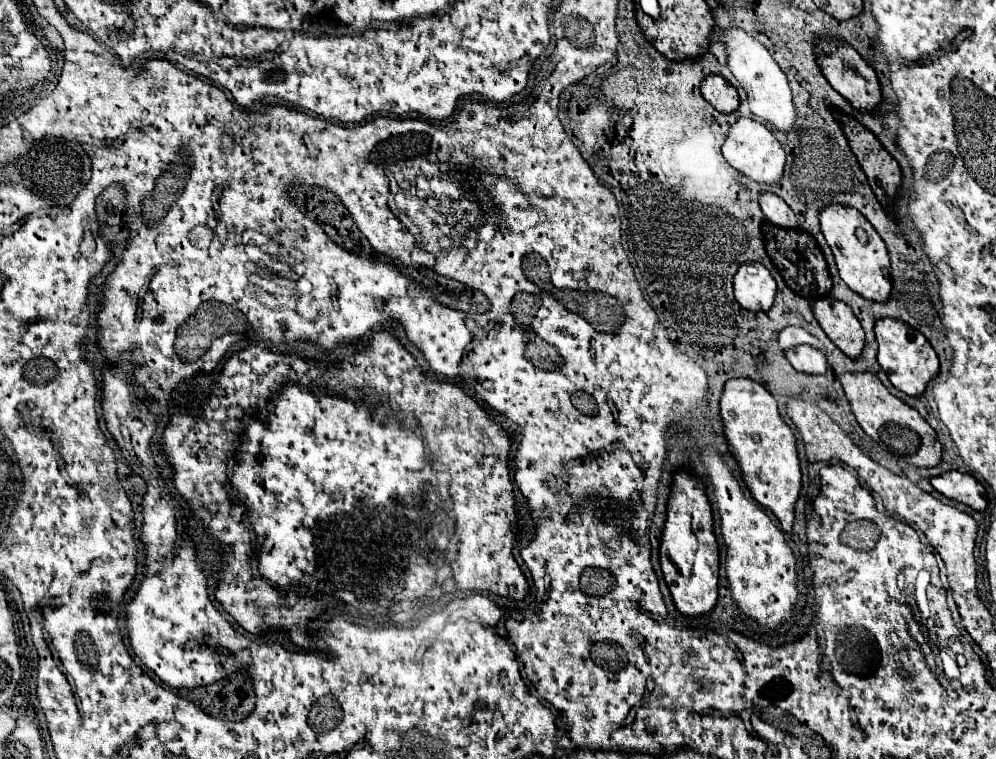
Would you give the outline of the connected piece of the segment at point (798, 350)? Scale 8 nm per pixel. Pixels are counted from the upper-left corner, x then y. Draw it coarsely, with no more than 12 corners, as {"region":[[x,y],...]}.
{"region":[[801,344],[785,352],[805,374],[825,374],[827,358],[819,348]]}

